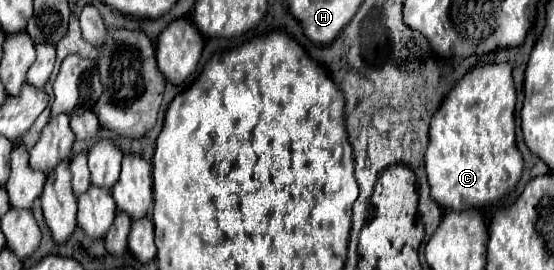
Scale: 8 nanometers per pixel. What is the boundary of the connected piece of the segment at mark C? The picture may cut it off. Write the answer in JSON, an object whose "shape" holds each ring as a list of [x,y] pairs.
{"shape":[[[507,62],[477,66],[451,88],[431,120],[425,168],[431,184],[431,198],[451,210],[481,208],[515,190],[523,172],[523,156],[515,144],[515,86]]]}

